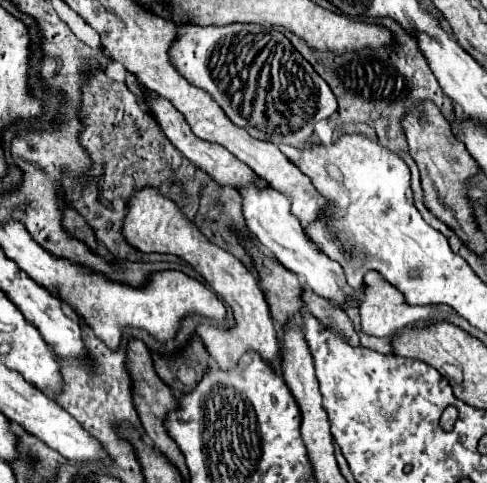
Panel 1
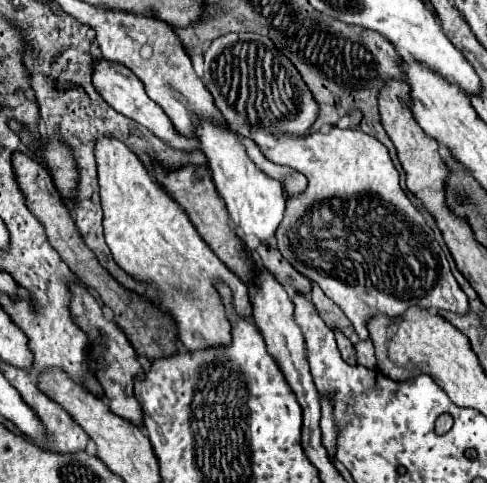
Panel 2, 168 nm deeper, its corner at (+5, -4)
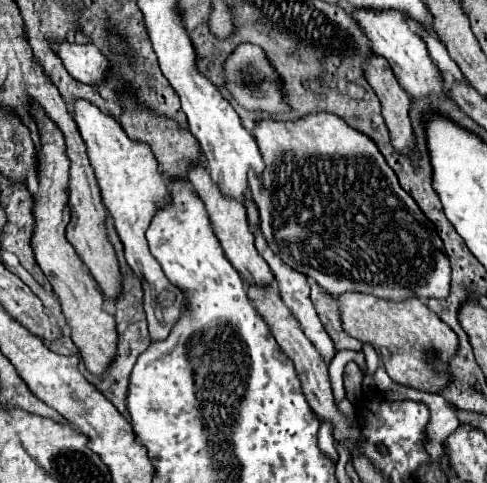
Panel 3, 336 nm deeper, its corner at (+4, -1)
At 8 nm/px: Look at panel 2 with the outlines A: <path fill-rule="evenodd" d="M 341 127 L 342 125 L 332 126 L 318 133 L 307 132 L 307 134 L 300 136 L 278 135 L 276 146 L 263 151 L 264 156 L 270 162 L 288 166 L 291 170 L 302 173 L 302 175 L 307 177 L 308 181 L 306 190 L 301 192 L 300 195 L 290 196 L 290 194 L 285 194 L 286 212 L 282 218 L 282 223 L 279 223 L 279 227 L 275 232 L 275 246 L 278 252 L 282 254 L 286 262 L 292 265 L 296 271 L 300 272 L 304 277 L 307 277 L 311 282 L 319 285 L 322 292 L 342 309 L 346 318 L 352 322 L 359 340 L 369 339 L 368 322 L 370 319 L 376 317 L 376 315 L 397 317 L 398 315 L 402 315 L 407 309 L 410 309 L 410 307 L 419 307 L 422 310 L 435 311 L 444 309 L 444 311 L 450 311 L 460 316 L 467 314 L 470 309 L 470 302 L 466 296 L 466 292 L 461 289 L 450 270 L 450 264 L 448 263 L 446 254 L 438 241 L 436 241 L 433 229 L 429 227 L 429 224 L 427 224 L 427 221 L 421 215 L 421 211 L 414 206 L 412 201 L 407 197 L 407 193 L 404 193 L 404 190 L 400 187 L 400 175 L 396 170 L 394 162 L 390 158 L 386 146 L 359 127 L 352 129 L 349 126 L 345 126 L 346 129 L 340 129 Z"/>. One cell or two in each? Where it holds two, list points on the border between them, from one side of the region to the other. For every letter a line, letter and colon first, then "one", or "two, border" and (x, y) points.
A: one

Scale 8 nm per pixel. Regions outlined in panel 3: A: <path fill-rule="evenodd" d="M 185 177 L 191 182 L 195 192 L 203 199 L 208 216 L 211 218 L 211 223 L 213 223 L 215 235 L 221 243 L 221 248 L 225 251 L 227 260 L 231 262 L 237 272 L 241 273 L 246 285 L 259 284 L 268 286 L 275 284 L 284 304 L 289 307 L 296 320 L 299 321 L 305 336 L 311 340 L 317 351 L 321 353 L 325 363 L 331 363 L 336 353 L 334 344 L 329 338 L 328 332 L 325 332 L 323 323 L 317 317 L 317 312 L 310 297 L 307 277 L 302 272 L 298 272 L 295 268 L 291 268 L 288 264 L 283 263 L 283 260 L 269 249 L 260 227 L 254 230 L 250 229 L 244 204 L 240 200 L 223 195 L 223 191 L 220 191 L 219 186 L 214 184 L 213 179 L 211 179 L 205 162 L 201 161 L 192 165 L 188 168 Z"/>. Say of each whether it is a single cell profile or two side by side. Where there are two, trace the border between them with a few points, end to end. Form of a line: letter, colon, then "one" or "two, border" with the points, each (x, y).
A: two, border (252, 230), (254, 248), (270, 267), (275, 283)

